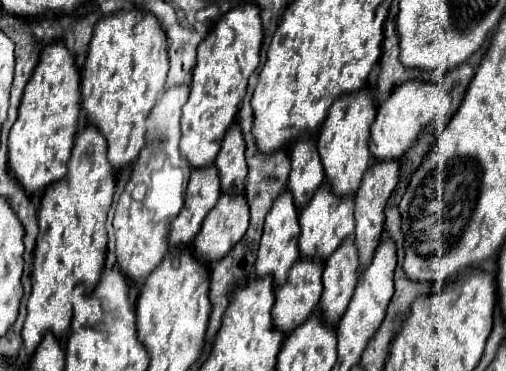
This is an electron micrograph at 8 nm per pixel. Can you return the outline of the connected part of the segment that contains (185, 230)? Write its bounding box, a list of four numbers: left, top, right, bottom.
[168,166,220,248]

